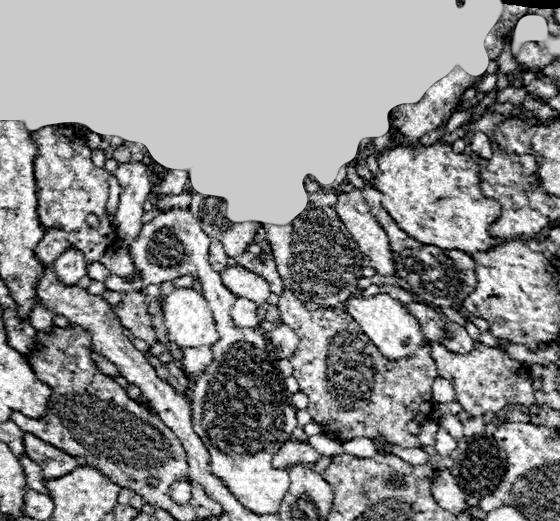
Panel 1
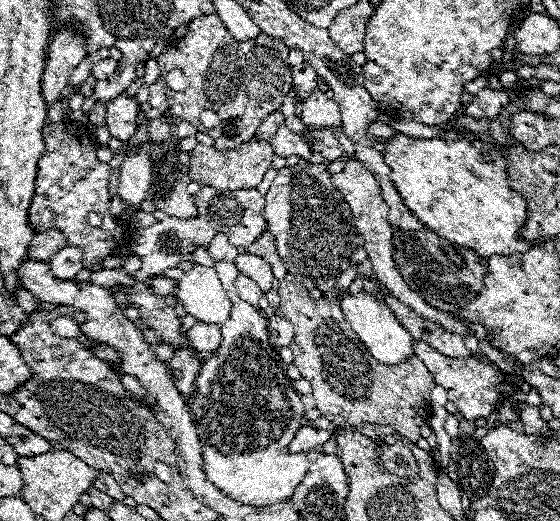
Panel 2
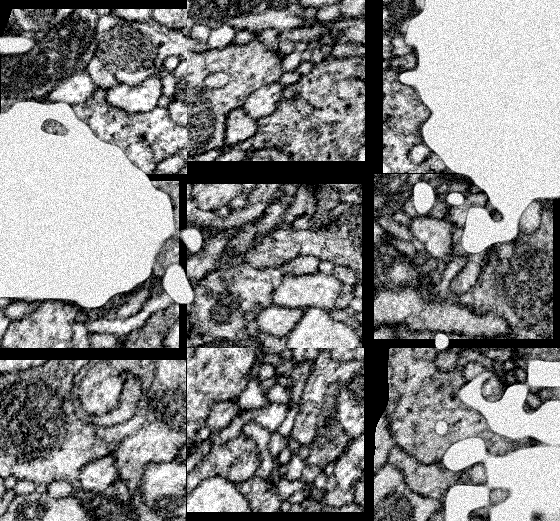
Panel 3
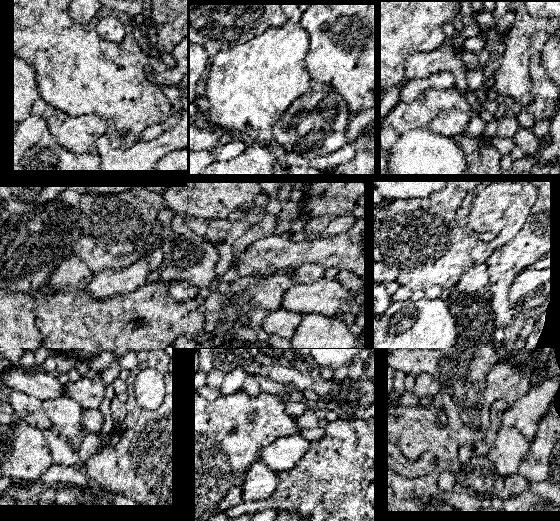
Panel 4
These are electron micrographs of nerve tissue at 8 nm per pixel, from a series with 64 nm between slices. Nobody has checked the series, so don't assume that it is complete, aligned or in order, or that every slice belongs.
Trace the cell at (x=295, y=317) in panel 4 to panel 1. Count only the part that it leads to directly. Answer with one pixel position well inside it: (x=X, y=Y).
(x=244, y=313)

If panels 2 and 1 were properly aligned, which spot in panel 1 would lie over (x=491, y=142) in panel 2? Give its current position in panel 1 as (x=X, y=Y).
(x=469, y=149)

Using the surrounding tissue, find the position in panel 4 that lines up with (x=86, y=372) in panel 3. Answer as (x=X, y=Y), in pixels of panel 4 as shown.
(x=472, y=196)

